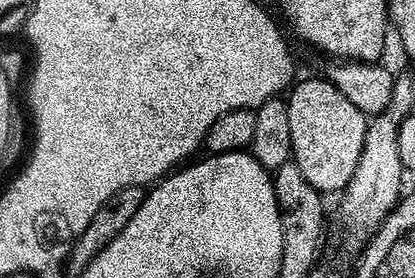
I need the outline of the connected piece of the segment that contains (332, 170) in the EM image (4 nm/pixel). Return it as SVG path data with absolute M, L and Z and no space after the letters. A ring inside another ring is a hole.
M311 77L308 81L296 80L286 94L285 100L289 107L289 136L293 138L291 156L297 167L301 167L305 179L313 183L313 187L317 187L324 195L335 195L345 189L357 169L369 117L357 107L353 107L353 103L349 103L349 99L345 99L345 95L341 95L341 91L337 91L337 87L333 87L331 81L319 77Z

